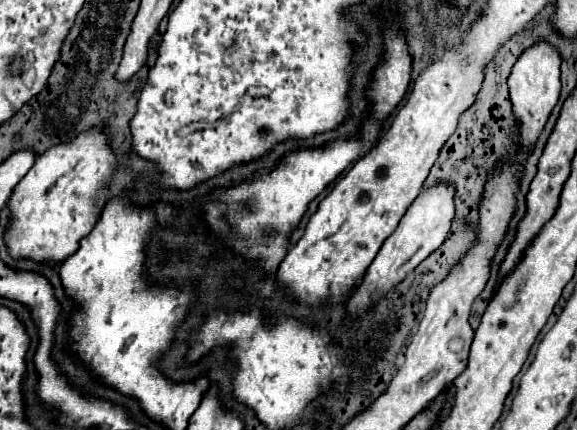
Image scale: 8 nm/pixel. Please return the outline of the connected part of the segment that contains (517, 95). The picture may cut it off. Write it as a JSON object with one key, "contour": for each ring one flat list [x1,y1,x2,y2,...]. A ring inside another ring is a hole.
{"contour":[[535,40,517,58,515,66,511,68,507,84,509,84,509,94,511,94,511,102,513,102,513,112,521,122,521,146,525,146,525,150,529,150,533,146,533,142,541,134,553,106,559,100,559,90,561,90,559,66,561,66,559,50,547,40]]}

